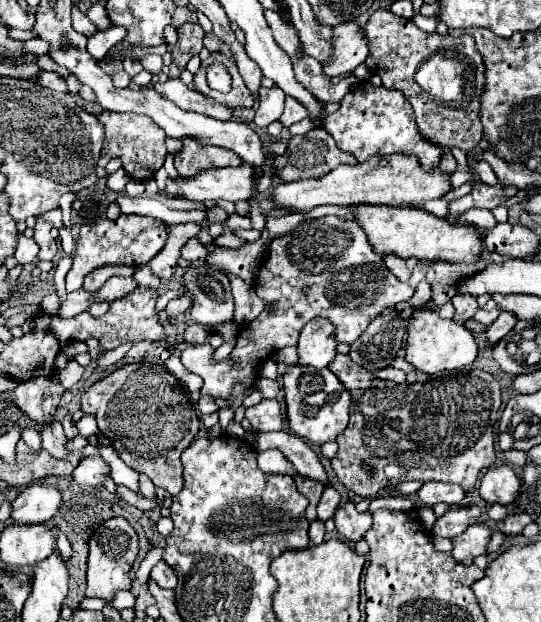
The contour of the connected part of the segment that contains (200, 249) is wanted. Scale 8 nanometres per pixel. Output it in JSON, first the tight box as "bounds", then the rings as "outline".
{"bounds":[182,237,210,261],"outline":[[[194,237],[194,239],[188,239],[188,243],[184,245],[182,257],[184,257],[186,261],[198,261],[198,259],[206,259],[208,251],[210,251],[210,247],[204,245],[204,243],[200,243],[198,237]]]}

